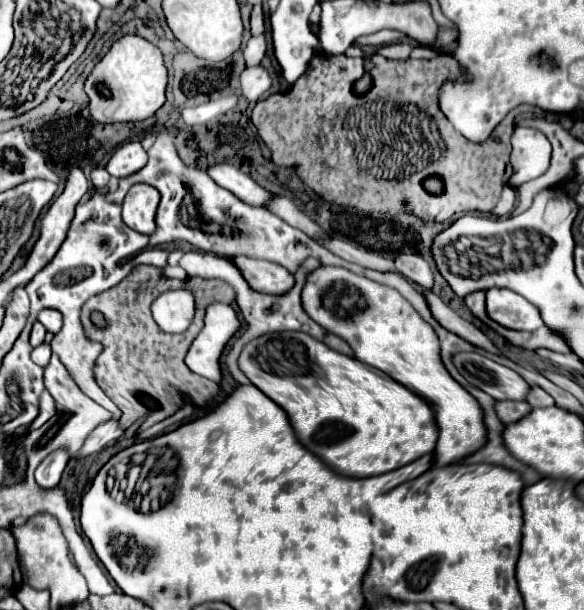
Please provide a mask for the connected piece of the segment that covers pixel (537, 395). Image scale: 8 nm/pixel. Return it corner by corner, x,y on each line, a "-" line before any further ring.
532,387
526,401
528,401
532,407
552,407
552,405
556,405
556,403
554,403
554,397
550,397
550,395
548,395
546,391
542,391
540,387

